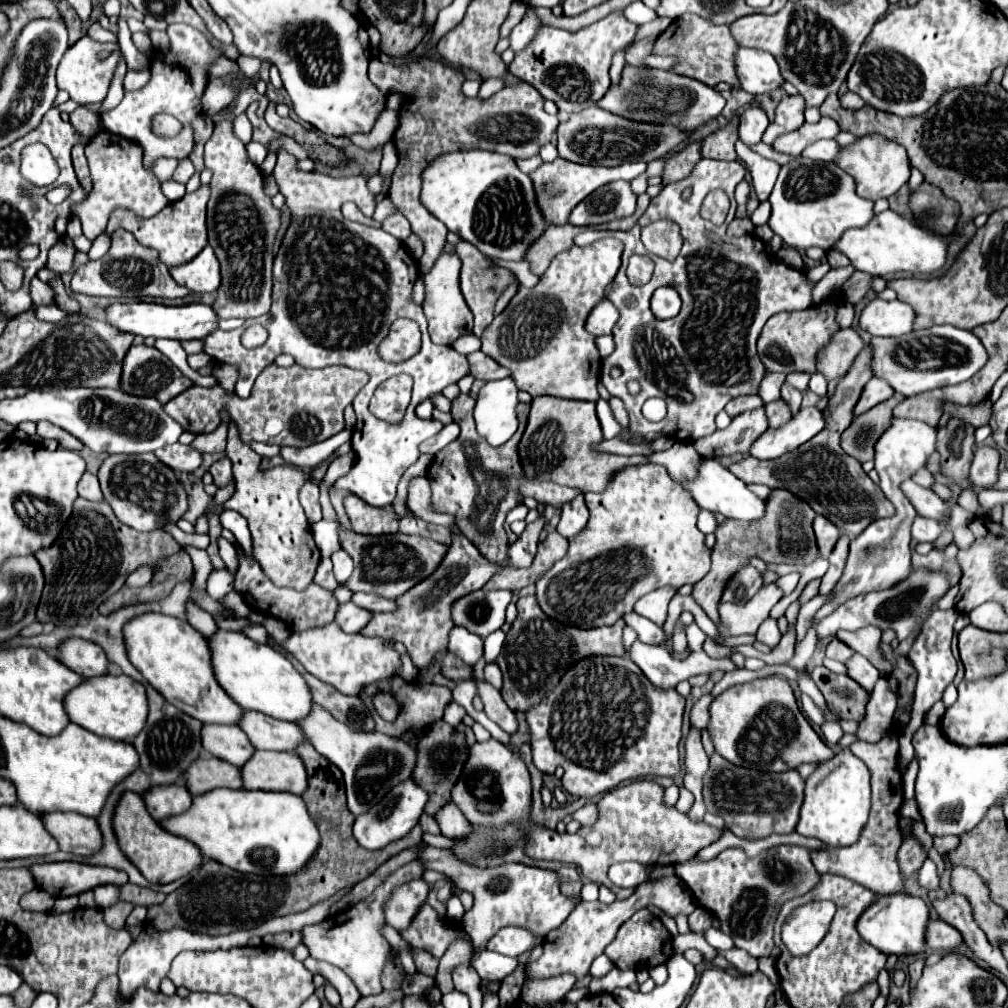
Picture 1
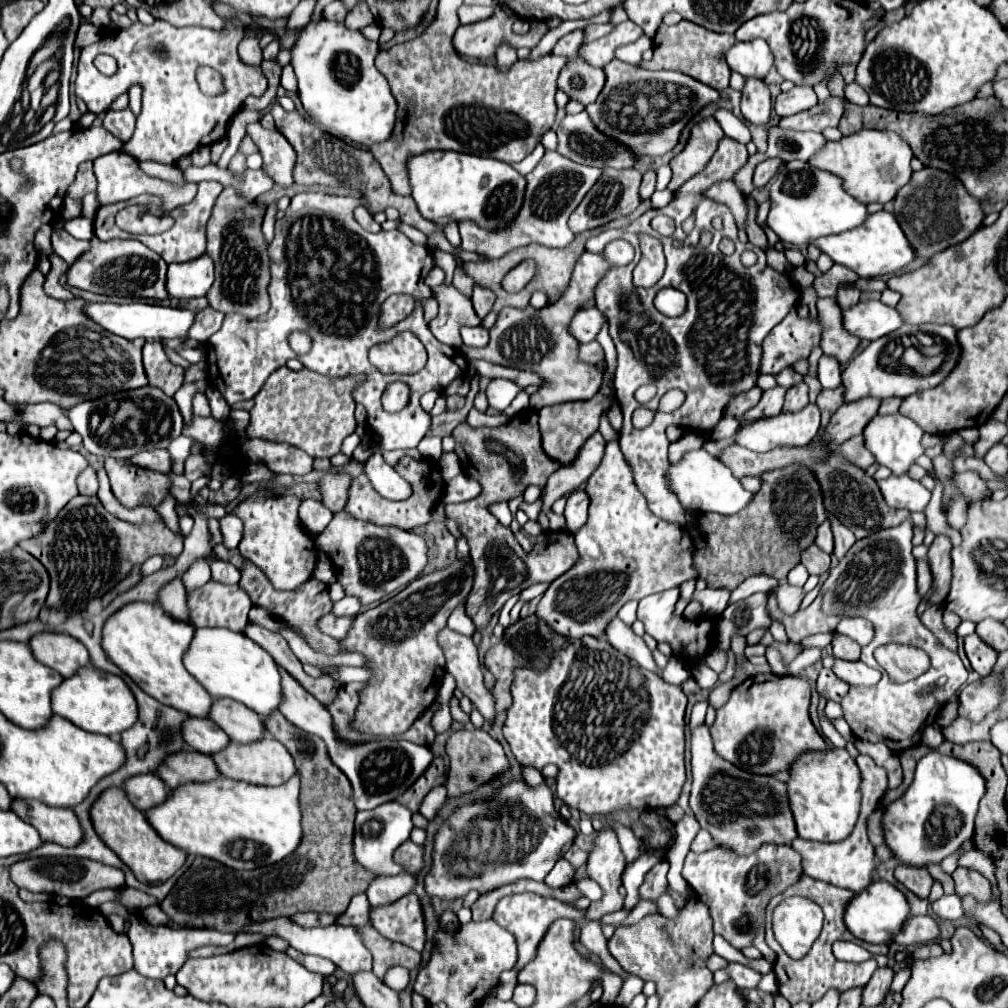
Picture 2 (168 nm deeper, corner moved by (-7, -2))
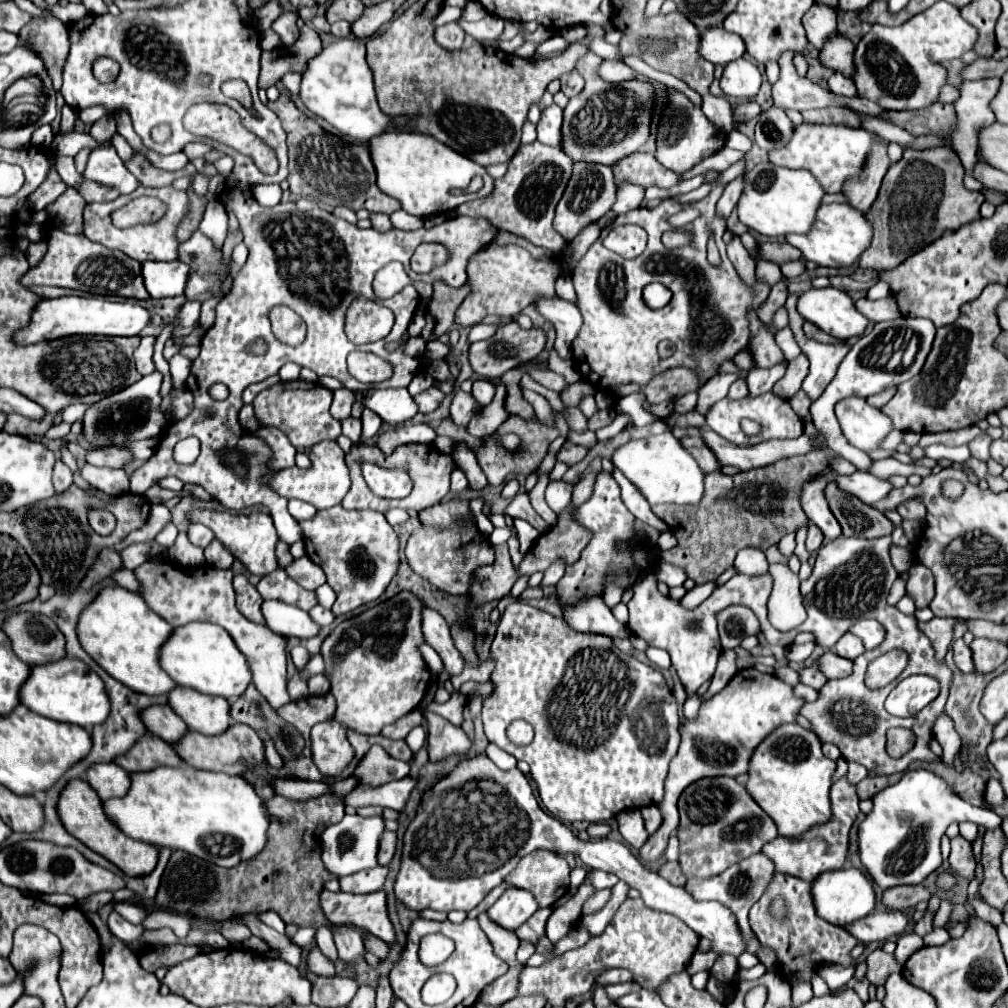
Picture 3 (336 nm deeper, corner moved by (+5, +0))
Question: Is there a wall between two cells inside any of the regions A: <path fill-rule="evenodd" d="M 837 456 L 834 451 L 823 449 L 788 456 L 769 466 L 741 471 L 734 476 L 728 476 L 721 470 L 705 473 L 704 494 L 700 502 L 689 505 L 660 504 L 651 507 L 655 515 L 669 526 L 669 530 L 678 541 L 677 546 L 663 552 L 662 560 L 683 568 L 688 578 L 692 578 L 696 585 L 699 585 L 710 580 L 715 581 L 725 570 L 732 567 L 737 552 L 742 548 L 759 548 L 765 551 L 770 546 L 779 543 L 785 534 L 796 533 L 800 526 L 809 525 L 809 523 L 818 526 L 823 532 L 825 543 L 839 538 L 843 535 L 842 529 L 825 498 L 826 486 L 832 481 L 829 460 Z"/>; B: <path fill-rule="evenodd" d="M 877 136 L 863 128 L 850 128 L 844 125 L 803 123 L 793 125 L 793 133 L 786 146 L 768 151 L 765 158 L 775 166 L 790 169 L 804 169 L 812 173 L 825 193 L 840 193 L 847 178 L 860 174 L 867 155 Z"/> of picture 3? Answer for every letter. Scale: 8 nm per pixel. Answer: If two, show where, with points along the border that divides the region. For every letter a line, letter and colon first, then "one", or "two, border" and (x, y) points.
A: two, border (830, 474), (828, 472), (820, 472), (809, 477), (801, 485), (799, 503), (809, 522)
B: one

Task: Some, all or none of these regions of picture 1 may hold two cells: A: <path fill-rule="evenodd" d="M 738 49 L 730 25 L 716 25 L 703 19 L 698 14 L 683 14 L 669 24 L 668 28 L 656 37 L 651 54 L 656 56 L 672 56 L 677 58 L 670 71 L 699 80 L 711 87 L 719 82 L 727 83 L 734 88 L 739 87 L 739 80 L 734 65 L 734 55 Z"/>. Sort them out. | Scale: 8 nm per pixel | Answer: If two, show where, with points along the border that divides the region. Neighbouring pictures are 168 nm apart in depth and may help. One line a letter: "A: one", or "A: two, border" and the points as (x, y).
A: one

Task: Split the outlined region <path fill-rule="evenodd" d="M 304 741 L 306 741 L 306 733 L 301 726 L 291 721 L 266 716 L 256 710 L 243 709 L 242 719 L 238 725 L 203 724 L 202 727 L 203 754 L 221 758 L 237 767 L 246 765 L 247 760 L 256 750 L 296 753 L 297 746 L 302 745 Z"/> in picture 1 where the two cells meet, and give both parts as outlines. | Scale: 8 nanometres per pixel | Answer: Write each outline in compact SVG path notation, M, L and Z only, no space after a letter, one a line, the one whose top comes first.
M243 709L238 725L256 750L296 753L297 746L306 741L306 733L301 726L256 710Z
M203 724L202 749L203 754L221 758L237 767L246 765L256 752L239 725L228 724Z

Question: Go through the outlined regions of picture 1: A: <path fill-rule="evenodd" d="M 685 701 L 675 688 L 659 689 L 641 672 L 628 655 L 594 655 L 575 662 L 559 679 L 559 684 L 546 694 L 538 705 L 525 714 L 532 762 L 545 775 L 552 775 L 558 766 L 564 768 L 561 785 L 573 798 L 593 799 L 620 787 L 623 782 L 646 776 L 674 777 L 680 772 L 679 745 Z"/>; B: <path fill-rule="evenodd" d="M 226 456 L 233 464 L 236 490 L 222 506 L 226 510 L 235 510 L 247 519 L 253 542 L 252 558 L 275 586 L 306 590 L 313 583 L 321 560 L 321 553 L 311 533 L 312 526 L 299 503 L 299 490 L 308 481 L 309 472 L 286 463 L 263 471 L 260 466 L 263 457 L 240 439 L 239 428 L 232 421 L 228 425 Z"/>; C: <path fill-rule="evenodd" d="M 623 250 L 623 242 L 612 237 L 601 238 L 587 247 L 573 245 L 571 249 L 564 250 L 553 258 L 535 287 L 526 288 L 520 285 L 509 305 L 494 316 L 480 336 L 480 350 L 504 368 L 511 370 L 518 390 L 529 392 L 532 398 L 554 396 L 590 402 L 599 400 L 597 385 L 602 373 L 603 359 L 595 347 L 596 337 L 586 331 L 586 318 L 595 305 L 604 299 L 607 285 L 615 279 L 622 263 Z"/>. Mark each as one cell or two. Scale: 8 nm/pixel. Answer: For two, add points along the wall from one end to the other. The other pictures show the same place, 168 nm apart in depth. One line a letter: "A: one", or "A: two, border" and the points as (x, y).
A: one
B: one
C: one

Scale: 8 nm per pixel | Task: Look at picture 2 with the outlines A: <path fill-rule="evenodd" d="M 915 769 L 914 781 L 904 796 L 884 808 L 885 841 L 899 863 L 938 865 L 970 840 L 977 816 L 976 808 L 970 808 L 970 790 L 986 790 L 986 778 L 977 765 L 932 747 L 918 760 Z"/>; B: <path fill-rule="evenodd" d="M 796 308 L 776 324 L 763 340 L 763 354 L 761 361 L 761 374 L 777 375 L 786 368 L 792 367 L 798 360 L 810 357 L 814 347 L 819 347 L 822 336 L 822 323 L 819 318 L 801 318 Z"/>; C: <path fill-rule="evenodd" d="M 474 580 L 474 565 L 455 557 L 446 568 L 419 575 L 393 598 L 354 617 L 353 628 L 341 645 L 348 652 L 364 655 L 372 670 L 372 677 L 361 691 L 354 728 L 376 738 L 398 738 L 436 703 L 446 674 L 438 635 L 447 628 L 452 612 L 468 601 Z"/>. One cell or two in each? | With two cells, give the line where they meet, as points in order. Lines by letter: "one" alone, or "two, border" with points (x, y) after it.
A: one
B: one
C: one

